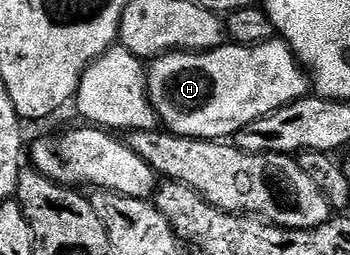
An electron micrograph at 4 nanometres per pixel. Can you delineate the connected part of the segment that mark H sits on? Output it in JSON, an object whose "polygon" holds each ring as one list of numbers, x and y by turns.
{"polygon":[[271,39,254,45,225,43,205,53,177,51,157,57,147,66,148,98,156,109,159,124,179,137,203,141,235,138,236,132,254,119,270,115,274,110,300,97,309,96,310,78,296,59,296,54,283,39]]}

